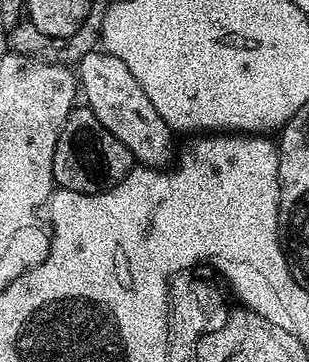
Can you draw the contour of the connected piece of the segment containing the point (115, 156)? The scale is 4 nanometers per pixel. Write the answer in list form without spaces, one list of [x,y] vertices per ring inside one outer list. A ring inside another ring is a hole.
[[[90,109],[71,110],[56,140],[56,152],[52,160],[54,181],[61,189],[81,194],[102,194],[120,184],[134,165],[134,157],[128,148],[124,148],[124,144],[120,144],[120,140],[116,140],[116,136],[112,136],[112,132],[108,132],[100,120],[96,120]]]

